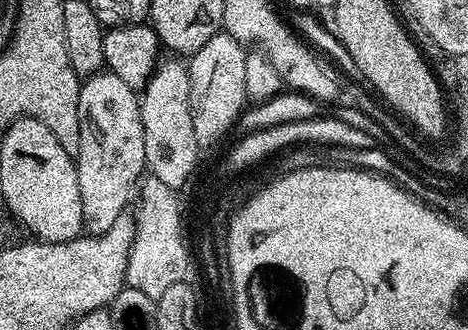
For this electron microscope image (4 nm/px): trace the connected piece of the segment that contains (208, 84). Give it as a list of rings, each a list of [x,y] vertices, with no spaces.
[[[219,32],[194,52],[187,61],[189,70],[189,106],[192,127],[199,149],[216,145],[239,121],[248,97],[244,90],[246,62],[245,47],[225,32]]]

